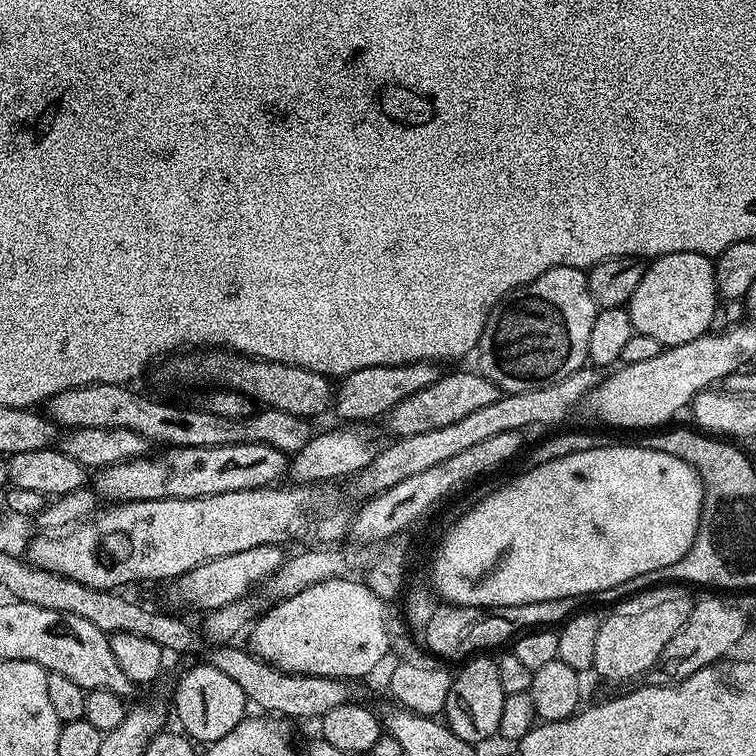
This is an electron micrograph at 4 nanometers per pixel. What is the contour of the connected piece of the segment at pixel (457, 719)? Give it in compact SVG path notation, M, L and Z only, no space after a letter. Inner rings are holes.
M477 654L463 665L464 668L452 677L450 694L446 698L442 716L449 730L458 738L475 746L482 745L483 740L495 737L500 730L502 722L502 702L504 691L502 682L498 679L498 666L496 660L488 654Z

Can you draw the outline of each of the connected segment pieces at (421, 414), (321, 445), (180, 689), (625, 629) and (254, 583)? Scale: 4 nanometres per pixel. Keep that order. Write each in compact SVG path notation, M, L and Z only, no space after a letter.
M445 371L426 390L418 390L418 394L410 394L410 398L402 398L398 406L388 411L386 423L393 432L392 436L413 436L426 434L426 430L439 430L442 426L450 426L453 422L474 414L474 410L482 410L482 406L490 406L490 402L498 402L502 395L500 388L490 378L480 375L479 371L447 372Z
M352 422L347 426L340 426L344 428L336 428L333 432L320 432L317 431L311 438L310 442L306 442L306 446L302 446L302 450L298 450L294 453L290 460L290 476L293 476L295 483L300 486L317 486L316 484L324 484L327 480L340 480L343 476L348 476L348 478L355 477L357 472L363 470L366 466L370 466L370 462L374 462L374 458L379 455L382 449L382 441L380 442L380 432L376 429L376 426L369 426L364 422Z
M207 662L190 669L176 684L179 727L189 740L200 746L218 742L218 738L226 738L226 734L230 734L238 722L245 720L249 708L248 699L246 694L242 694L241 688L227 674L222 674L222 670Z
M665 584L659 588L647 588L636 596L628 596L607 617L600 621L598 639L594 646L594 672L604 680L624 684L635 676L651 673L655 668L666 642L680 632L686 622L694 600L688 597L684 586Z
M267 544L254 550L242 550L238 554L226 554L226 558L202 562L202 566L194 566L194 570L186 570L186 574L171 581L172 596L188 608L204 608L203 610L221 608L235 600L243 600L249 595L251 588L259 589L283 567L286 559L284 552L283 547Z

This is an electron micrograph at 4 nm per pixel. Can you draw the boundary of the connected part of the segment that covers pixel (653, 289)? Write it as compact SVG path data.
M679 252L655 257L645 267L642 282L638 282L638 290L634 290L626 307L635 331L650 334L650 338L673 348L709 332L717 303L713 257Z

